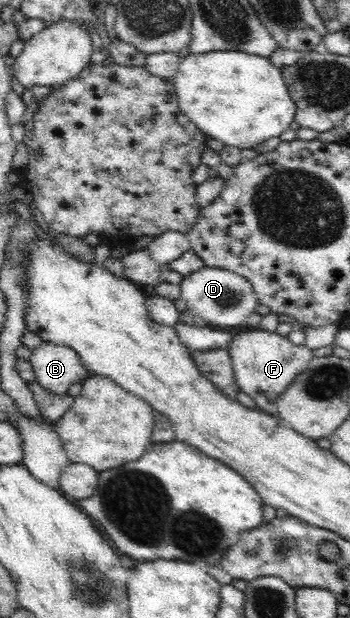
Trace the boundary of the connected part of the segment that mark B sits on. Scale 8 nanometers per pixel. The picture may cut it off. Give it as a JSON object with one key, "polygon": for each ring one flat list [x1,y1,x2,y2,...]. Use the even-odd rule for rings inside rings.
{"polygon":[[42,342,31,351,29,362,35,381,53,395,66,395,71,385,88,378,76,352,63,345]]}

